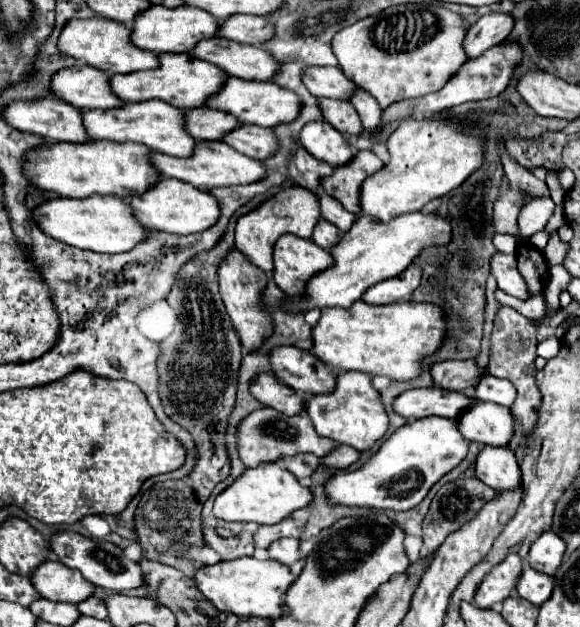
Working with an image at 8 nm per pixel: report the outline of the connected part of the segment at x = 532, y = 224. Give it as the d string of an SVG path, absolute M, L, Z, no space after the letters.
M533 199L529 201L519 215L519 231L523 237L531 237L544 229L551 215L553 215L555 203L551 199Z

